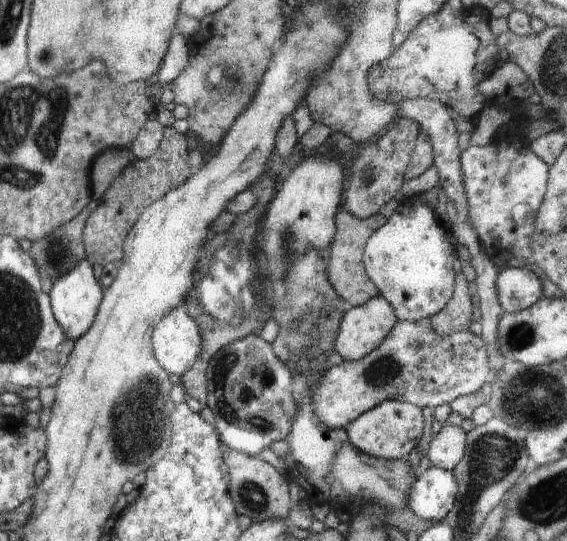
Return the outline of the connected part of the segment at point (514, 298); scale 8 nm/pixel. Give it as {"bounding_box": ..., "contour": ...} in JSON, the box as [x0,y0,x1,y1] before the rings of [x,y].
{"bounding_box":[497,267,542,311],"contour":[[[506,267],[497,276],[497,291],[504,311],[527,309],[539,301],[542,294],[540,278],[526,267]]]}

